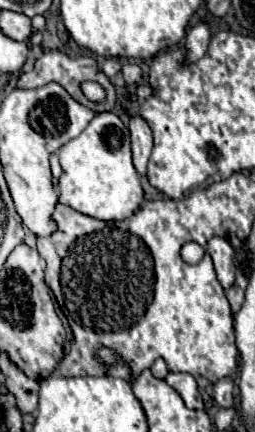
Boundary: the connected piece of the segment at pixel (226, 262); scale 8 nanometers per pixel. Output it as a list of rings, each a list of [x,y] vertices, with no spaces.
[[[213,237],[204,247],[204,250],[211,255],[219,283],[223,285],[223,289],[229,289],[235,281],[235,263],[233,263],[235,249],[228,240]]]

